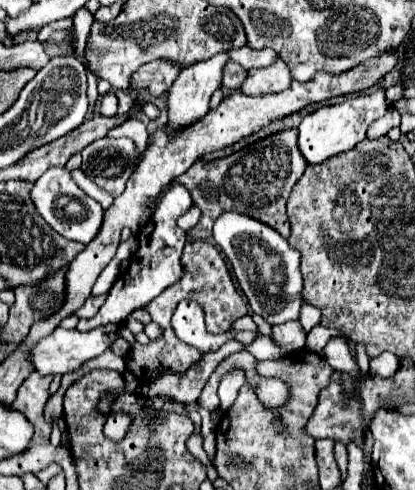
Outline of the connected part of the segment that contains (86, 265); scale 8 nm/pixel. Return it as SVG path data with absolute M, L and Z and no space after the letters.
M392 50L390 54L382 54L382 56L376 56L372 60L366 60L364 64L358 64L358 66L354 66L354 68L350 68L350 70L338 74L338 76L330 76L328 72L318 72L310 82L304 82L304 84L292 80L290 88L286 88L284 92L278 92L274 96L272 94L248 96L248 94L242 94L242 92L234 92L234 94L226 96L220 102L218 110L208 112L204 116L204 120L184 128L184 132L178 132L172 140L170 140L166 128L160 128L154 134L152 144L146 148L144 158L136 166L134 176L128 180L124 194L118 196L114 200L114 204L104 212L104 220L102 220L102 226L100 226L96 238L72 260L70 270L66 274L66 302L64 302L64 308L54 318L36 322L32 326L32 330L30 330L30 334L26 336L26 342L38 340L40 336L48 336L48 332L52 332L64 316L74 314L84 304L84 300L90 296L90 290L92 290L96 278L108 266L108 262L114 258L116 248L120 244L122 228L140 230L150 220L154 200L160 196L162 188L168 186L180 174L184 174L198 158L202 158L204 154L210 154L210 152L218 152L218 150L222 150L226 146L232 146L232 144L244 140L246 136L252 136L254 132L262 130L270 122L278 122L278 120L302 110L302 108L306 108L308 104L324 102L324 100L330 100L334 96L344 96L344 94L354 94L354 92L368 90L368 88L376 86L396 64L398 64L398 56L396 56L396 50Z

